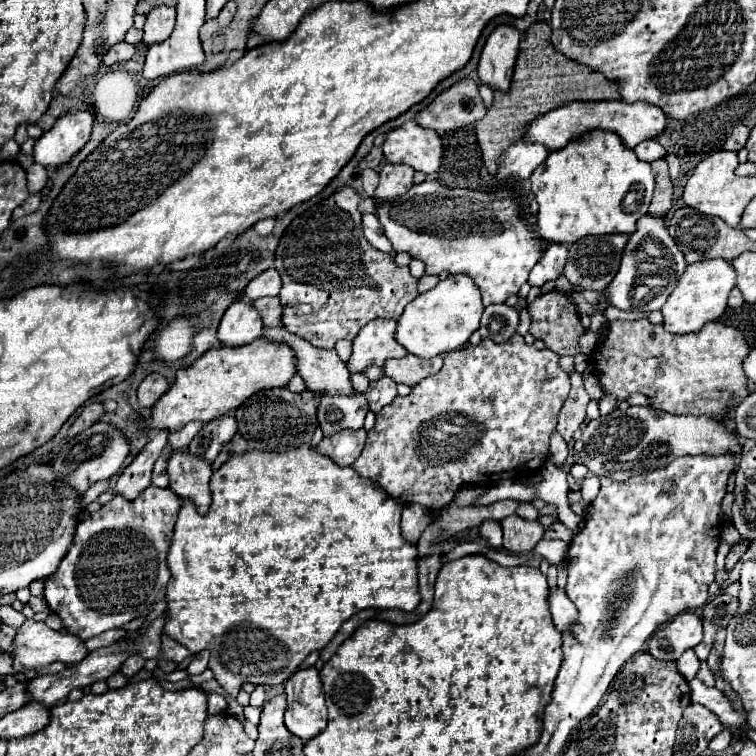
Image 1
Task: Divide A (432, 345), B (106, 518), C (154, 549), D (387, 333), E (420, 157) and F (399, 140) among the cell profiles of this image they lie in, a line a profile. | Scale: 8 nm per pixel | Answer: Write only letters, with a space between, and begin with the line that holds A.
A
B C
D
E F

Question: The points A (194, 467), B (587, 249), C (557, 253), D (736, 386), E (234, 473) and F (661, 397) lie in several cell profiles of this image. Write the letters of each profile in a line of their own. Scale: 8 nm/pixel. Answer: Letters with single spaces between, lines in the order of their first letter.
A
B
C
D F
E

